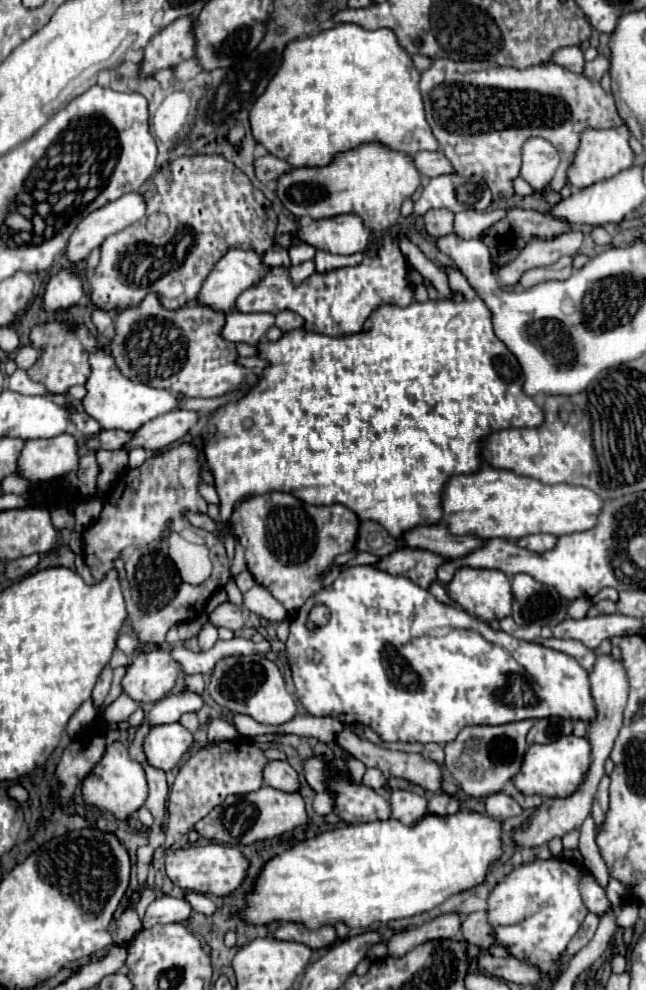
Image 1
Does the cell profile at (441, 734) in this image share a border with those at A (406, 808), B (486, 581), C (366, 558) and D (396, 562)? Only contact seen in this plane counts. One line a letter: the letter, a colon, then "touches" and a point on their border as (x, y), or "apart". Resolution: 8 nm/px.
A: apart
B: touches (472, 614)
C: touches (358, 564)
D: touches (401, 576)

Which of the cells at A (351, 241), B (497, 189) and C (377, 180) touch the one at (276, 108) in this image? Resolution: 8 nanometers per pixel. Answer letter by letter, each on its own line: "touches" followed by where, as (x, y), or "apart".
A: apart
B: touches (424, 112)
C: touches (354, 148)

